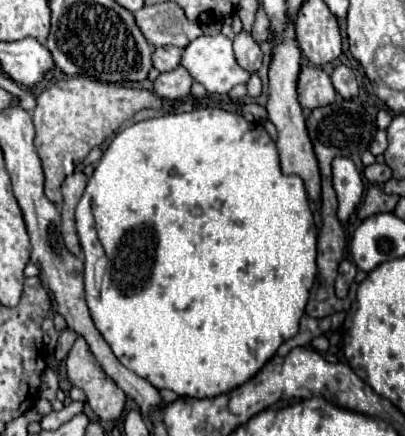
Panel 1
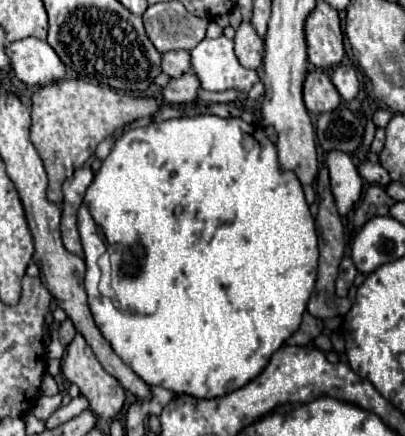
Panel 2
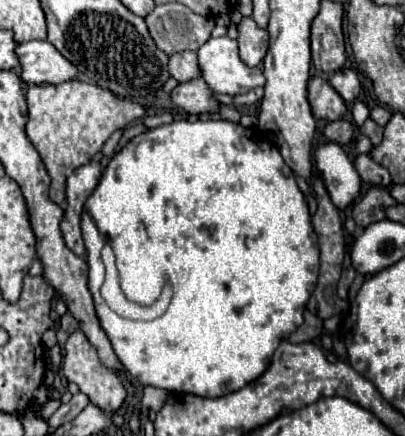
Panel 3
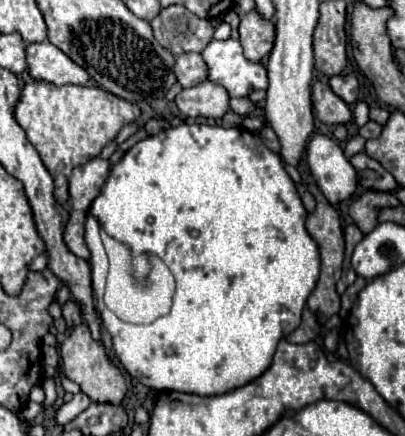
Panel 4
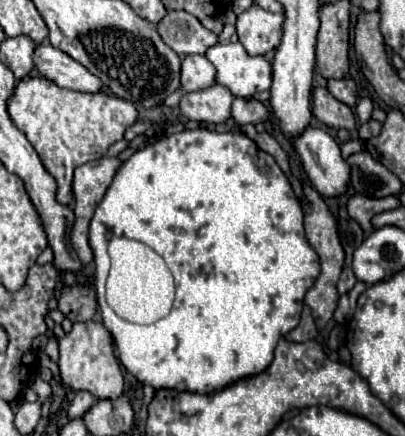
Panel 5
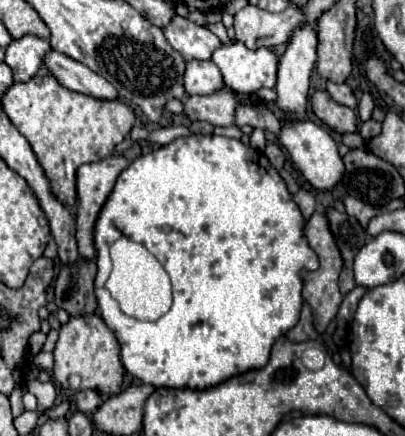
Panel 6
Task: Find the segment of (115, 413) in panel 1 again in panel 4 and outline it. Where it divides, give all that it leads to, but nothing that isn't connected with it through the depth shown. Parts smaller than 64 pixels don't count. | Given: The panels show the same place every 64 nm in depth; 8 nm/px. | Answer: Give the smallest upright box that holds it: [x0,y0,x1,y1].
[60,324,126,406]

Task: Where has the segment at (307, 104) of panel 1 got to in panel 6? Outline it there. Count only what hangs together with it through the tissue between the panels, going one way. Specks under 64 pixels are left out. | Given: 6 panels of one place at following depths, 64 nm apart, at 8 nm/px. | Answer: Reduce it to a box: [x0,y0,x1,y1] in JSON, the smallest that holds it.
[312,90,356,134]

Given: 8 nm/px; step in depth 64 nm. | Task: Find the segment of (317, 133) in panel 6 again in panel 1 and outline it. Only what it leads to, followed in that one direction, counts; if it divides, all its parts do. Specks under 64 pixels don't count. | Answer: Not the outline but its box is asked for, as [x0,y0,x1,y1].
[332,158,362,222]

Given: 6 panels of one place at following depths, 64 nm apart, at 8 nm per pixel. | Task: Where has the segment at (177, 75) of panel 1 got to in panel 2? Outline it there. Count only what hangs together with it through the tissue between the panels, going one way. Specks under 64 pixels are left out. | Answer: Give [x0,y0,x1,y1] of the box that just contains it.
[162,72,200,104]

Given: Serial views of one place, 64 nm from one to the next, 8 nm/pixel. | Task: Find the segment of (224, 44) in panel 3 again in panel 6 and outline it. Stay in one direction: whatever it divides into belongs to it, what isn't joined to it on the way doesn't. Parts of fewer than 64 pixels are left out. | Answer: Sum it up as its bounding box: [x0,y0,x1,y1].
[212,42,278,94]

